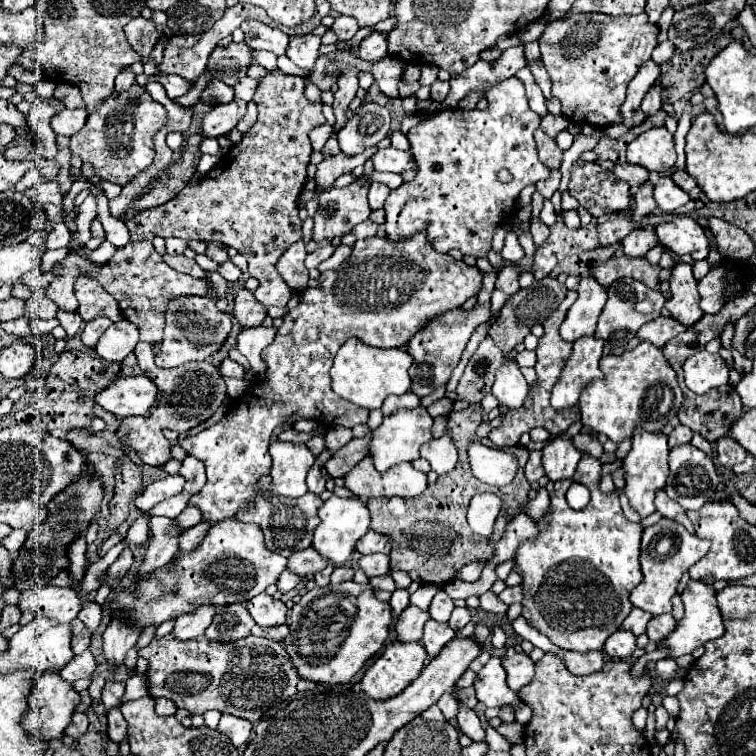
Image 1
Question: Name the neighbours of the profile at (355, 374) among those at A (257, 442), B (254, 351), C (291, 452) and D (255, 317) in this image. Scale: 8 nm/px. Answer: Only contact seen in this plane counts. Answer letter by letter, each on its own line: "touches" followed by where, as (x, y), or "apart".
A: touches (332, 364)
B: apart
C: apart
D: apart

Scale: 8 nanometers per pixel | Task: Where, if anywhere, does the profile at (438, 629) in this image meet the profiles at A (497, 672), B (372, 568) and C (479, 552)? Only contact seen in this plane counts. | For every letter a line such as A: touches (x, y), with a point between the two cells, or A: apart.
A: apart
B: apart
C: apart

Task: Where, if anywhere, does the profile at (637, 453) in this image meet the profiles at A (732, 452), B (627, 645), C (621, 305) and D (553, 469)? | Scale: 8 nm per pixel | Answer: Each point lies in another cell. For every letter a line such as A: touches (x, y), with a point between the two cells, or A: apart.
A: apart
B: apart
C: apart
D: apart

